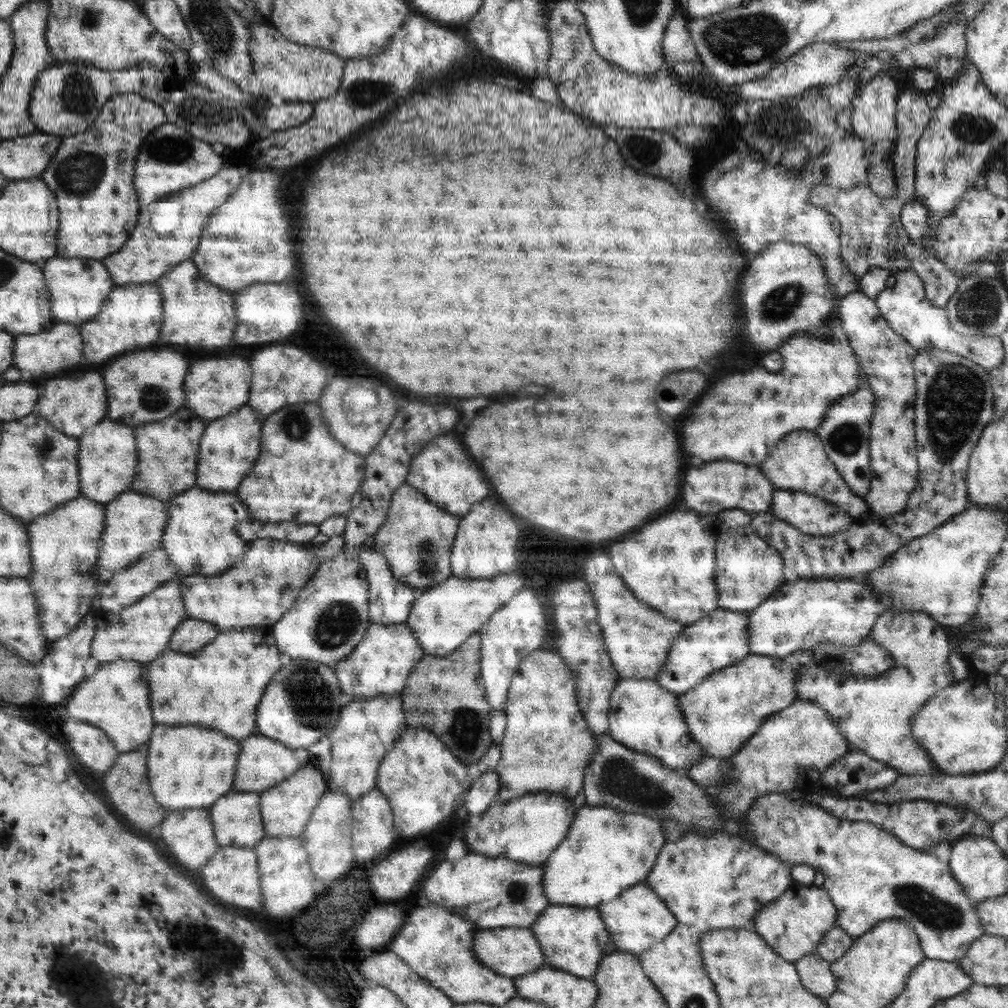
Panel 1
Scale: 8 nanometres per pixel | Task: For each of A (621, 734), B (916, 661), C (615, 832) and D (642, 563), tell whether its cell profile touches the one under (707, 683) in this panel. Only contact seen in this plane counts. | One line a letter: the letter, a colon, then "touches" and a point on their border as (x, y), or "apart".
A: touches (686, 726)
B: touches (795, 682)
C: apart
D: apart

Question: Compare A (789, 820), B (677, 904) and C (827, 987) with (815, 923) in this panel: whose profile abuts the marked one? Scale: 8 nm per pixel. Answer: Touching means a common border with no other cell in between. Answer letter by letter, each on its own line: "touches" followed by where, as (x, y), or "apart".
A: touches (831, 902)
B: touches (767, 902)
C: touches (802, 956)

